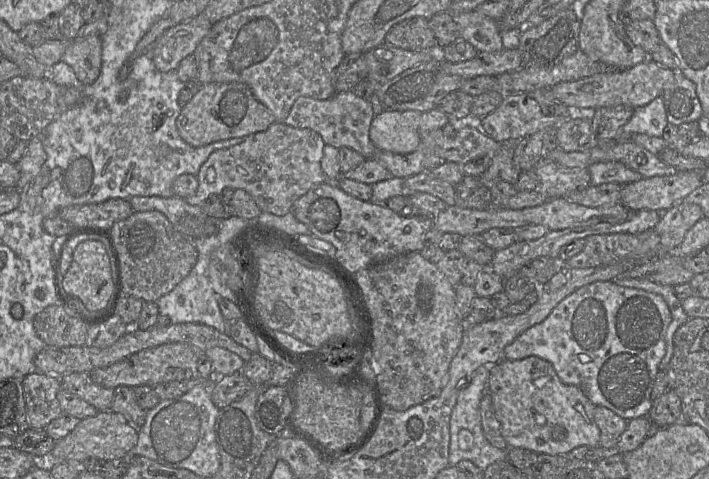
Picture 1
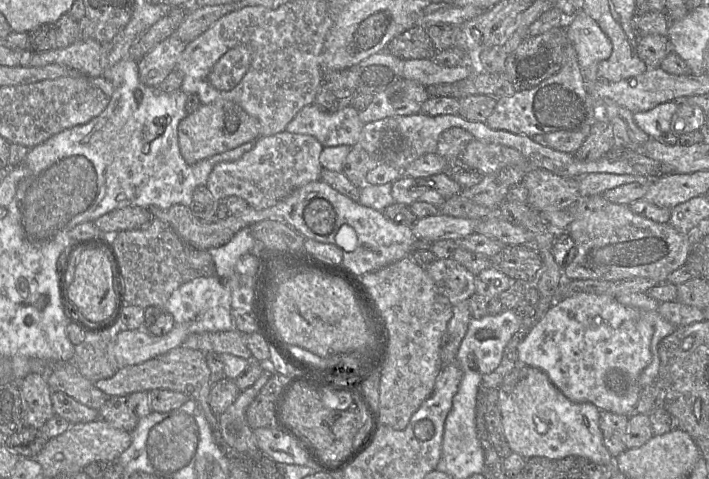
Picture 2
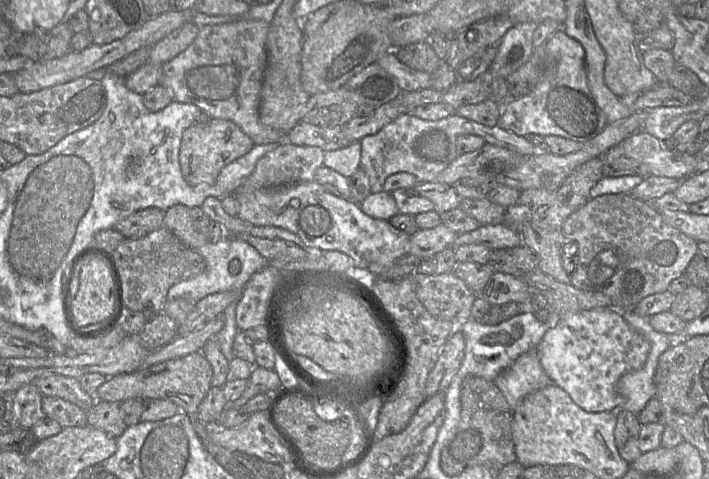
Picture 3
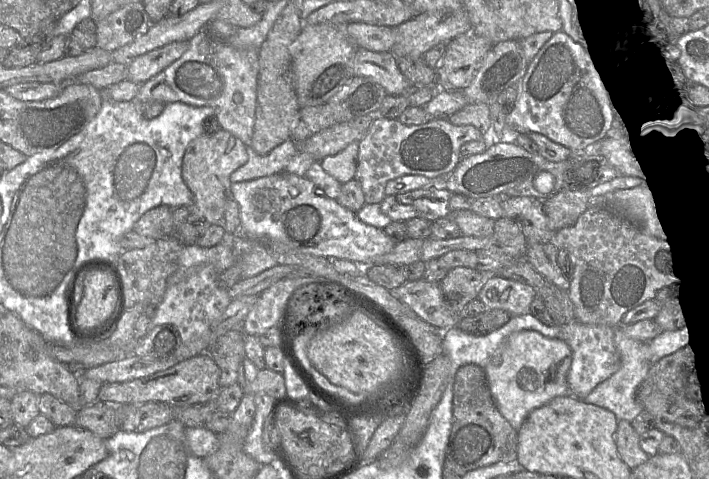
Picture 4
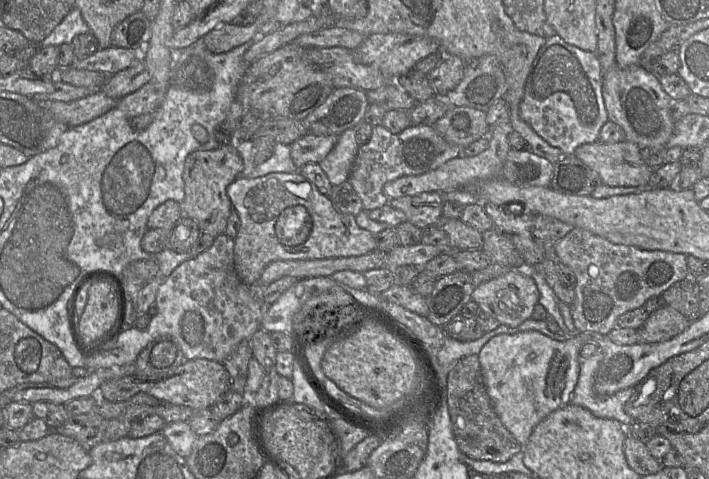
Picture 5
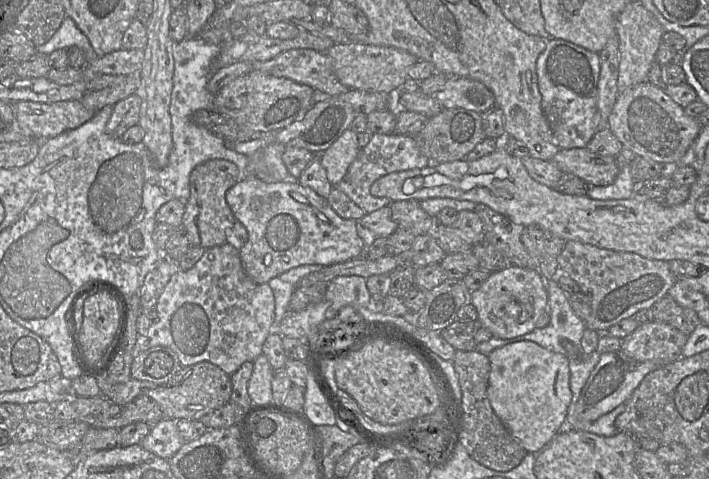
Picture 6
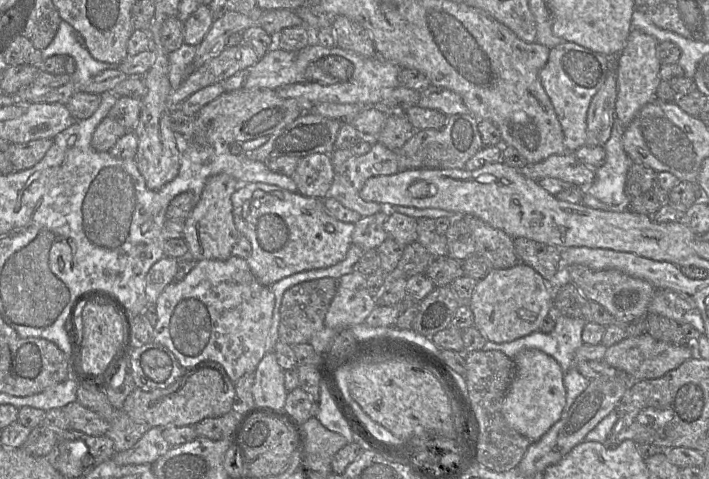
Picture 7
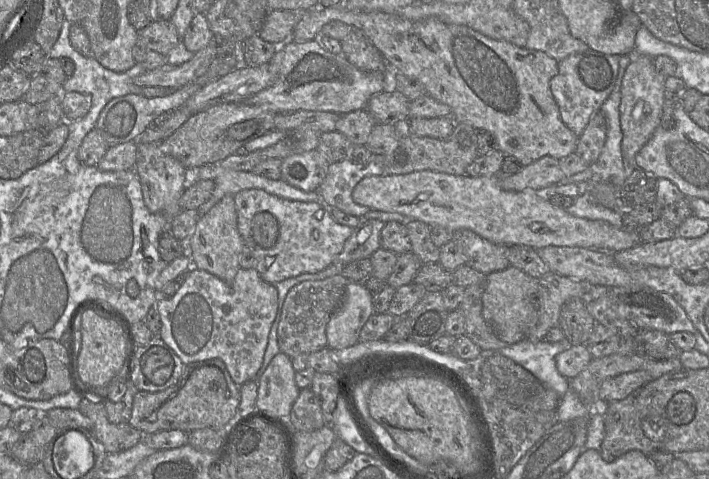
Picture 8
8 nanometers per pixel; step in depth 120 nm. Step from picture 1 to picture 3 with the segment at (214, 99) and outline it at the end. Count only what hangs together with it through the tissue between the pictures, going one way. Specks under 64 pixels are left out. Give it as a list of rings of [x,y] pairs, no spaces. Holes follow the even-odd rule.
[[[210,118],[205,123],[194,123],[183,132],[179,162],[182,176],[190,185],[216,182],[223,167],[250,151],[254,143],[235,123],[225,119]]]

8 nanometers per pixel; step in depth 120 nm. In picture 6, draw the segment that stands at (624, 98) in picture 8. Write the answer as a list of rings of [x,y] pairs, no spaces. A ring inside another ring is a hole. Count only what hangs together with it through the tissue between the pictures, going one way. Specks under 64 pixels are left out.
[[[629,1],[616,20],[619,38],[618,93],[648,81],[648,74],[661,44],[664,29],[640,2]]]

